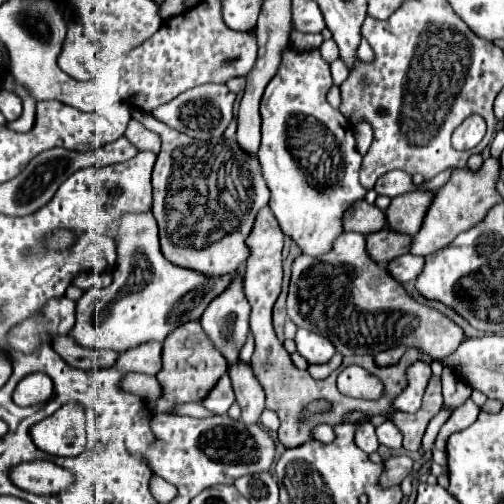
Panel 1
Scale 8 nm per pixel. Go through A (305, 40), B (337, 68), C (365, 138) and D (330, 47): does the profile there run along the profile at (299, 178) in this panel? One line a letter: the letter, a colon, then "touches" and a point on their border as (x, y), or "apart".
A: touches (302, 50)
B: touches (331, 74)
C: touches (355, 142)
D: touches (321, 57)

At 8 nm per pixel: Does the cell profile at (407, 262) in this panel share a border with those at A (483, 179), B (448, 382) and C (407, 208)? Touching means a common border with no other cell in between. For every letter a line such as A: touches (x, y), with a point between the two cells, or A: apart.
A: touches (415, 254)
B: apart
C: apart

